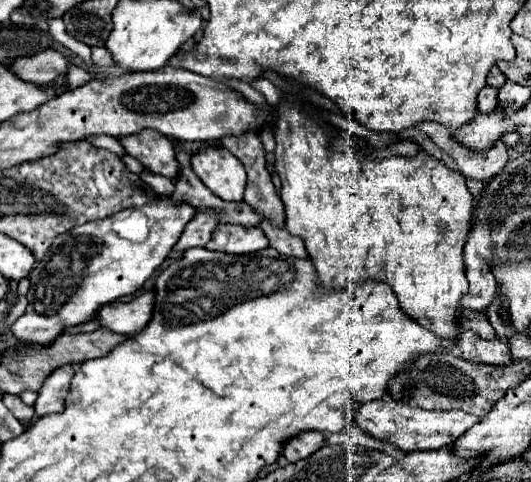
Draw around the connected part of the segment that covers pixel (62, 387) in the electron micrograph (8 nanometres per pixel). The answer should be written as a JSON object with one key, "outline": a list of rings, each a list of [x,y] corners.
{"outline":[[[59,367],[55,373],[51,373],[47,377],[47,381],[39,389],[39,397],[33,405],[33,409],[39,417],[43,417],[47,413],[61,413],[63,411],[63,403],[69,393],[69,385],[71,385],[73,375],[75,375],[73,367]]]}

